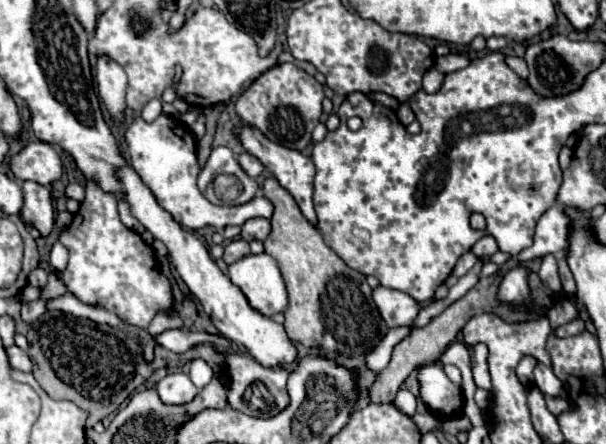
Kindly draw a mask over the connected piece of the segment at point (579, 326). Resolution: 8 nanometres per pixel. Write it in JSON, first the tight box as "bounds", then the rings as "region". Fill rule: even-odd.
{"bounds":[556,318,584,336],"region":[[[578,318],[578,320],[574,320],[574,322],[570,322],[570,324],[564,324],[564,326],[560,326],[558,330],[556,330],[556,336],[576,336],[576,334],[580,334],[584,330],[584,322]]]}

